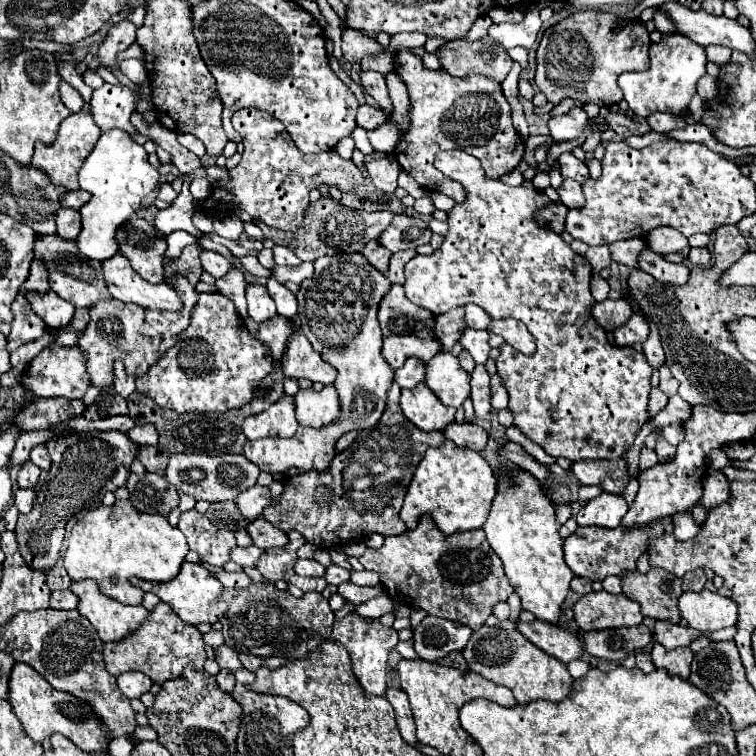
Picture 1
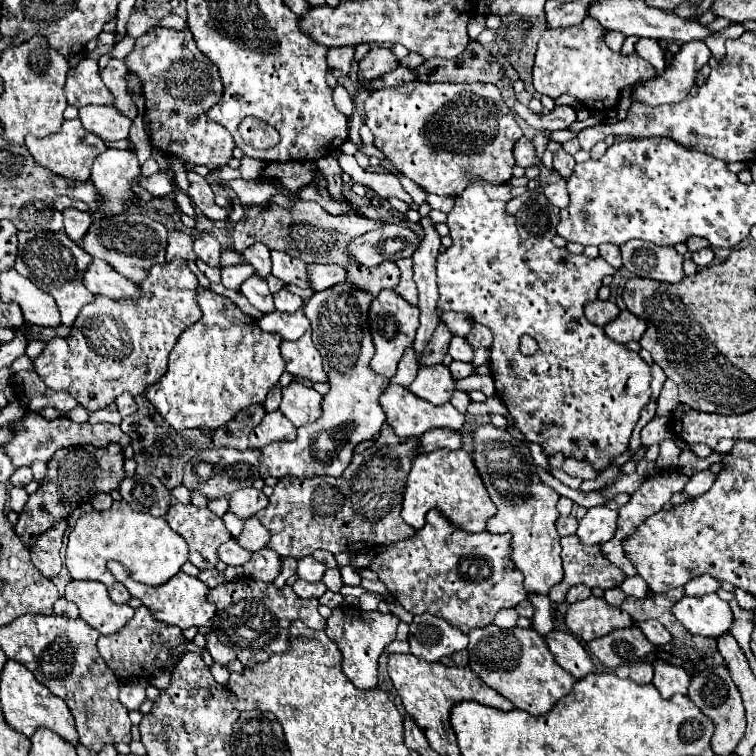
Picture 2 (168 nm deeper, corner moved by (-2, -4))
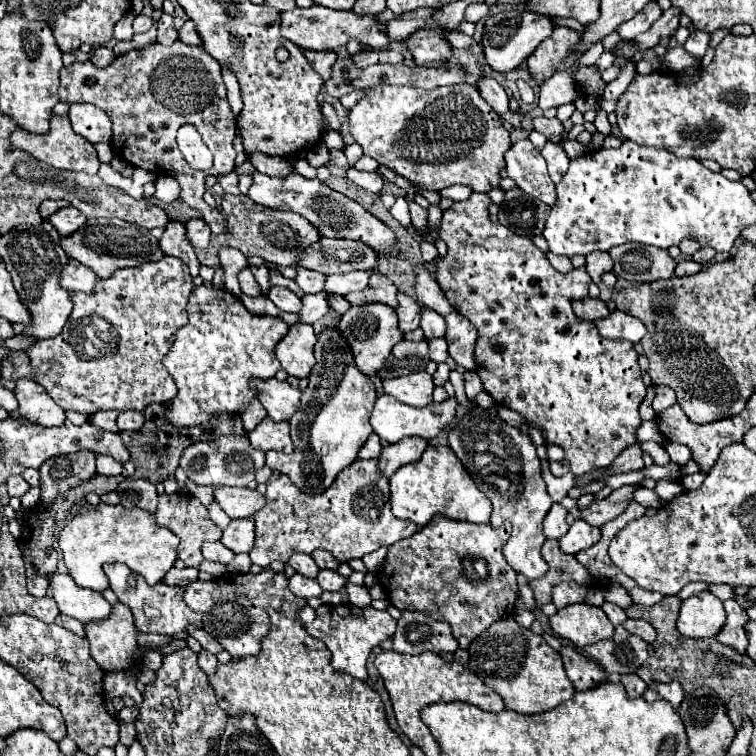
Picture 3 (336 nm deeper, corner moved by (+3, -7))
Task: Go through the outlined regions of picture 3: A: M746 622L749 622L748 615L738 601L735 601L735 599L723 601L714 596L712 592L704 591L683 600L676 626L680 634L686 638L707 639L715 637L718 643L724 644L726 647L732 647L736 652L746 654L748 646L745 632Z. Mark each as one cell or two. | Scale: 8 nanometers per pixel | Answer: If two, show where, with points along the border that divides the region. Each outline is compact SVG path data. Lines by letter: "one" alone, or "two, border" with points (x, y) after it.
A: two, border (723, 601), (722, 605), (726, 616), (715, 637)

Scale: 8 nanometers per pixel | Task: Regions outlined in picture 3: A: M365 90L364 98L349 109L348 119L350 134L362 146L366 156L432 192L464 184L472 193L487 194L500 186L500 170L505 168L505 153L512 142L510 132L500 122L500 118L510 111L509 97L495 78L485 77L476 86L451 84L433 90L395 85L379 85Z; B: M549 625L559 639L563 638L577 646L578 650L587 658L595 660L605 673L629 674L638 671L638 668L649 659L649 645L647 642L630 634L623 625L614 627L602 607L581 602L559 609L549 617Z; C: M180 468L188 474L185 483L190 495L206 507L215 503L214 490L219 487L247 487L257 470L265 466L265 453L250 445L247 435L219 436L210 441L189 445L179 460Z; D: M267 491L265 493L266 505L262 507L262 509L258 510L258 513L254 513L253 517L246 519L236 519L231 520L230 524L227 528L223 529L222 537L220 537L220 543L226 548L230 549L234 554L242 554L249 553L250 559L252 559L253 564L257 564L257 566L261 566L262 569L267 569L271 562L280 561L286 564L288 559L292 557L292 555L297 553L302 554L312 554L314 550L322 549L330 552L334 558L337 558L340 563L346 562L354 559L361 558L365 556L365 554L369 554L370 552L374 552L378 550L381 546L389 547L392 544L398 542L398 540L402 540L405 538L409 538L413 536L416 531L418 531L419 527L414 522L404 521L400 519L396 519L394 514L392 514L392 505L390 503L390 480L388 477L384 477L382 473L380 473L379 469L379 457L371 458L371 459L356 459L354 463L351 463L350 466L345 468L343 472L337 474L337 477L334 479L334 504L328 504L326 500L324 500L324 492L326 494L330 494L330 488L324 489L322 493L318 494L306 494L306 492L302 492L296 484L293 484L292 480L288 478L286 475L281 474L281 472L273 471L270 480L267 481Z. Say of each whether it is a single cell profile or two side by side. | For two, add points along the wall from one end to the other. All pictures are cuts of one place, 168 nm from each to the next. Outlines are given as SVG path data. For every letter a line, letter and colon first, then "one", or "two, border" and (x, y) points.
A: two, border (476, 86), (479, 93), (500, 117)
B: two, border (616, 627), (609, 637), (590, 643), (582, 650)
C: two, border (188, 479), (202, 486), (210, 486), (214, 489)
D: two, border (253, 517), (254, 541), (249, 553)

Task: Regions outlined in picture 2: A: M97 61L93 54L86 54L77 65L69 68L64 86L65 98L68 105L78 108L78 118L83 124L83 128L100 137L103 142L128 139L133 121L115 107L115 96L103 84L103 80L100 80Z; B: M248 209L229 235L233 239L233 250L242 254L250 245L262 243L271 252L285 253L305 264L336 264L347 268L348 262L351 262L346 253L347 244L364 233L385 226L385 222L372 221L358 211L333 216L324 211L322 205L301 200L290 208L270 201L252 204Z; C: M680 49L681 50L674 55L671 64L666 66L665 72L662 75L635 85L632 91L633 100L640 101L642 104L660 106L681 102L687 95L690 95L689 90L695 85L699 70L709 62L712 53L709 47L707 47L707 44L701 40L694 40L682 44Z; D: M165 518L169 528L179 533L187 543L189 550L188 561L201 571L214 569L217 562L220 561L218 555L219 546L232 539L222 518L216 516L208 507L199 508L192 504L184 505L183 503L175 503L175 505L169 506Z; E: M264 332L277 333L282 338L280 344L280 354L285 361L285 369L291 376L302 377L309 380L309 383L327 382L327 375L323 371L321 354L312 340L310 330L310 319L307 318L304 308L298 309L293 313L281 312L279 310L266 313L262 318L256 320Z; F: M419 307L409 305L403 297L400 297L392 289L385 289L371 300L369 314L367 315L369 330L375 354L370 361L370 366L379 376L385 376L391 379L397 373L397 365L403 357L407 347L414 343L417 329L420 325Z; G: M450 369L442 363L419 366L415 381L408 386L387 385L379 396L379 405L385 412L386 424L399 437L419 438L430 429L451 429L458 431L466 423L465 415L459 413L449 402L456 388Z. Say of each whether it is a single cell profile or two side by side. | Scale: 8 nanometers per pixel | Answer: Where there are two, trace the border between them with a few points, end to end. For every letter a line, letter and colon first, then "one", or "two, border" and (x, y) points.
A: two, border (114, 106), (87, 104), (78, 108)
B: one
C: one
D: one
E: two, border (309, 330), (306, 330), (295, 340), (282, 340)
F: one
G: two, border (406, 386), (410, 392), (433, 404), (448, 402)

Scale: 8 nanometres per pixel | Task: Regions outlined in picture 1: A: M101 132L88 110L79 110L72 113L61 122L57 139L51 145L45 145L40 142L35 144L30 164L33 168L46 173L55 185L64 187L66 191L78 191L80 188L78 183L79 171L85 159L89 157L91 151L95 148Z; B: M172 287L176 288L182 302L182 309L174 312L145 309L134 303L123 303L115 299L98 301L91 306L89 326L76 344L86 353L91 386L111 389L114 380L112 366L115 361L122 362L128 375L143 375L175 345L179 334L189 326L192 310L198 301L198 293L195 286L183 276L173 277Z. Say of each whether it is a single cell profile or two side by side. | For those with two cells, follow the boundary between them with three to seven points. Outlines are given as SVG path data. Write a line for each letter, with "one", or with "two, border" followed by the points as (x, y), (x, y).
A: one
B: one

